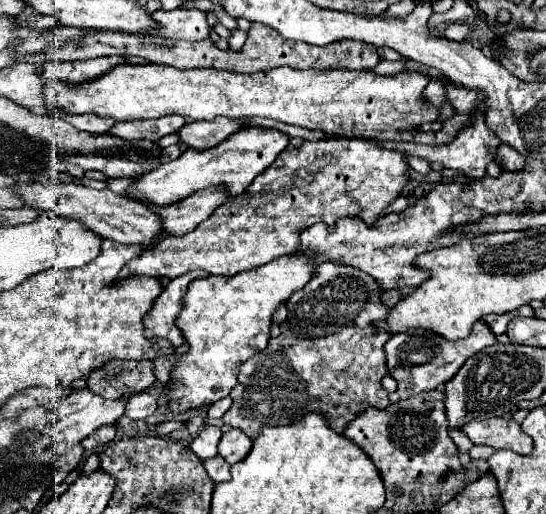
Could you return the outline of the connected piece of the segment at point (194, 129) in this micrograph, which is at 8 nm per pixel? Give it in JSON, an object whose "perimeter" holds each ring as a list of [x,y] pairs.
{"perimeter":[[[216,118],[216,122],[190,122],[180,130],[180,142],[198,150],[220,144],[228,134],[242,130],[248,126],[248,120],[232,120],[232,118]]]}

